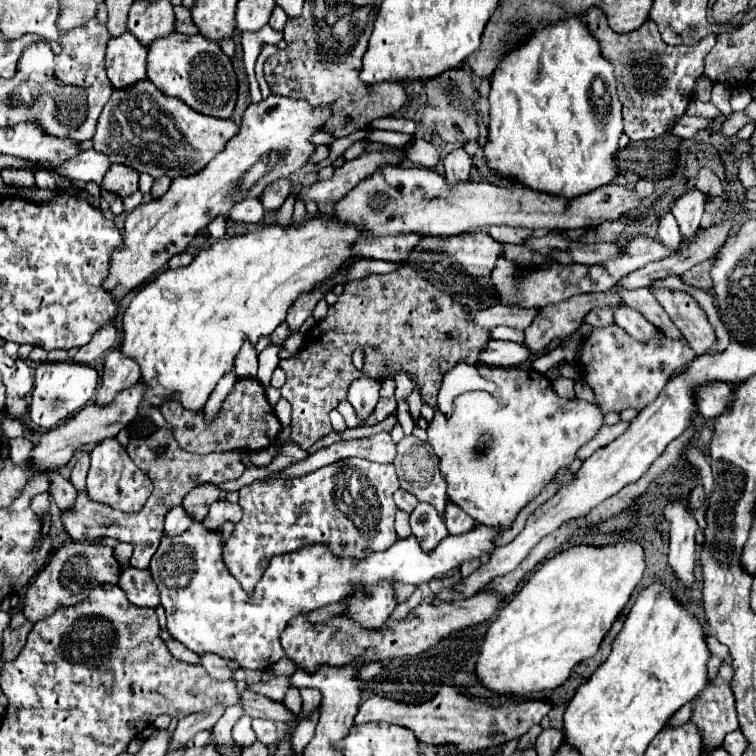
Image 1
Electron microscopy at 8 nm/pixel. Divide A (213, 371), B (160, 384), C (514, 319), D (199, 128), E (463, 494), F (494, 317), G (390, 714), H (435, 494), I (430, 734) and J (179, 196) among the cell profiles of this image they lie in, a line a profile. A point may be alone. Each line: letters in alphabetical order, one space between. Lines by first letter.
A B
C F
D
E
G I
H
J

